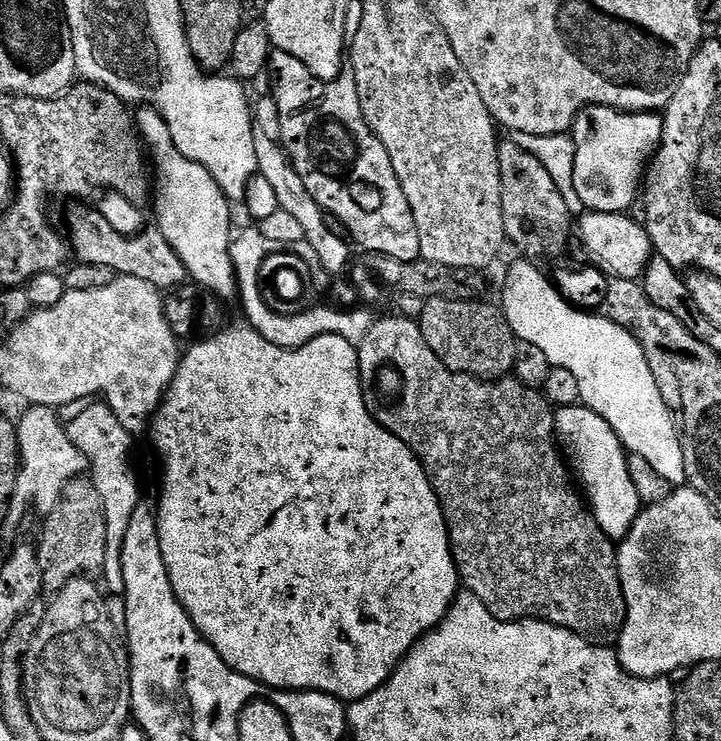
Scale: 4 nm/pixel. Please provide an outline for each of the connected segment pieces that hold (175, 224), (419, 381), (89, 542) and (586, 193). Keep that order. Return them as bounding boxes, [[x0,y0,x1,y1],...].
[[134,106,238,301],[371,314,626,642],[38,478,106,594],[570,104,663,212]]

